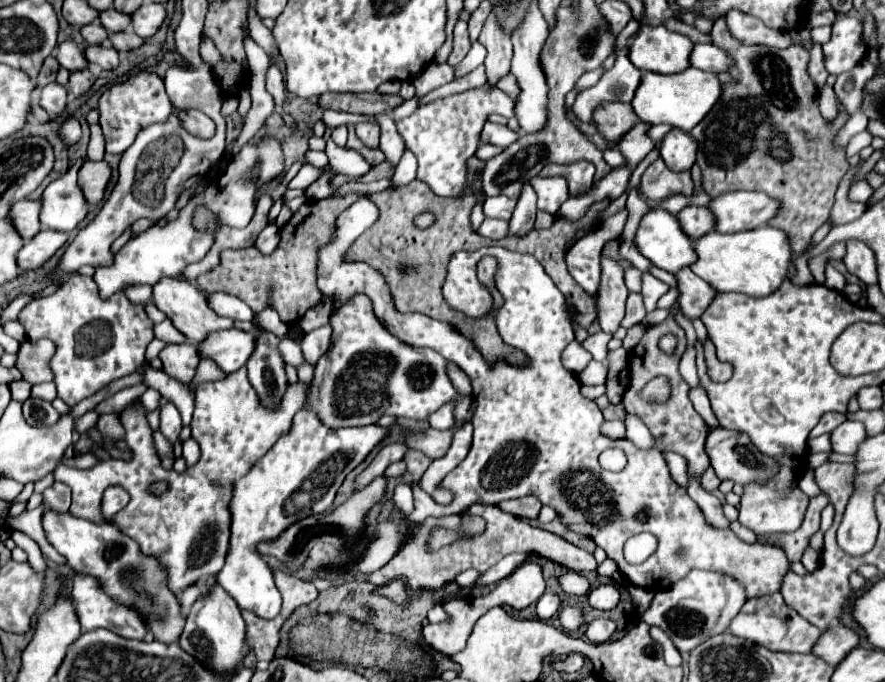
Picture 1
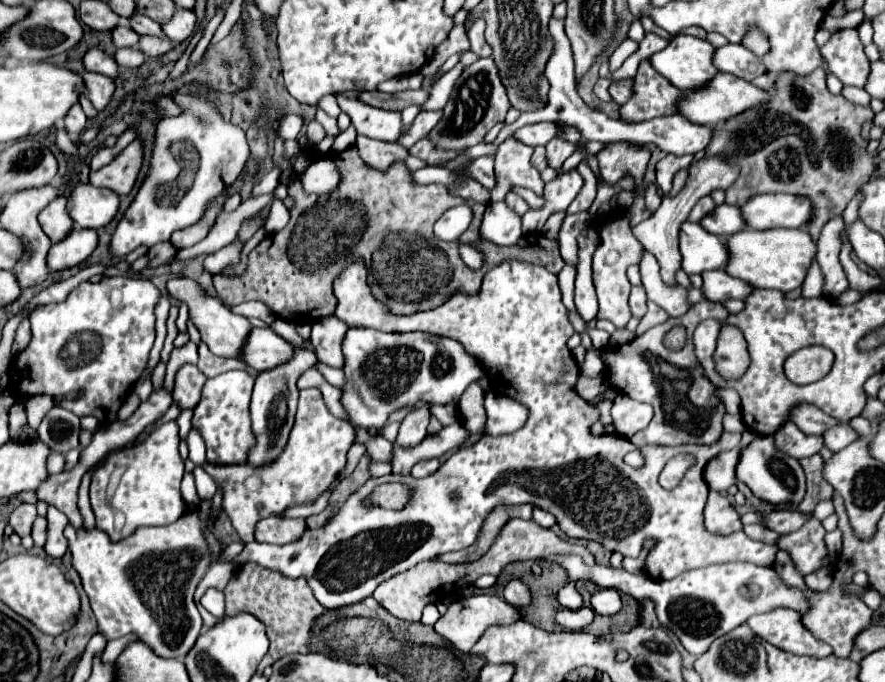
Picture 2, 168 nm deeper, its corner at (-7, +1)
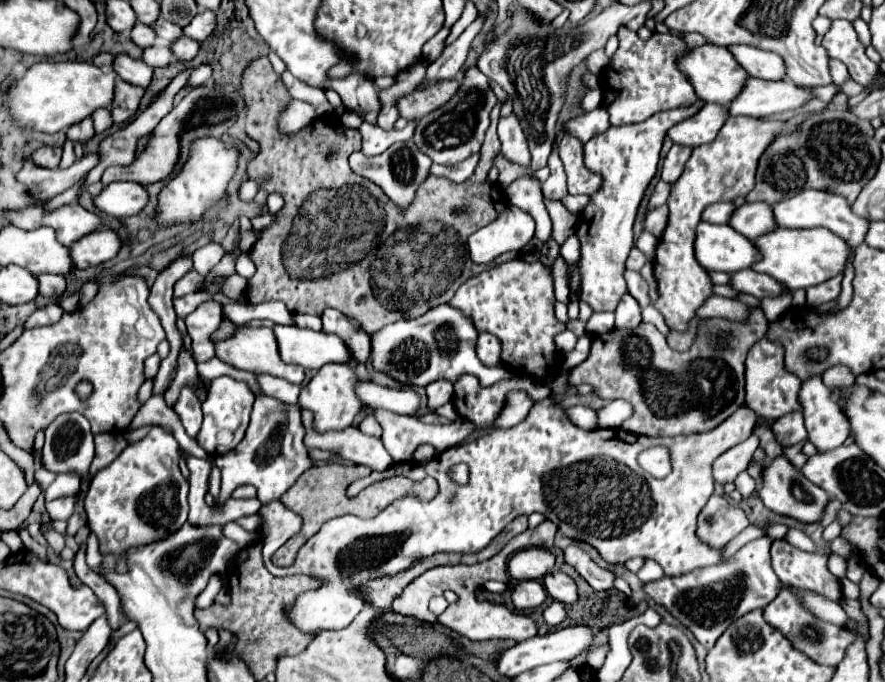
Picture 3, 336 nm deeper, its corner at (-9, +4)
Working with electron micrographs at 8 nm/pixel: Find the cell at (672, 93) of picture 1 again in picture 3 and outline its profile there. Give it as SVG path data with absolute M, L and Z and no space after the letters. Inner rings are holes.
M749 79L747 87L727 109L731 115L769 117L783 111L795 111L809 103L815 95L807 87L799 87L793 81L763 81Z

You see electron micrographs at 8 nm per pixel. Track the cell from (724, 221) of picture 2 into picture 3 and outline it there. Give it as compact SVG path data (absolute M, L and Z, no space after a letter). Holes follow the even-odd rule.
M747 203L741 205L729 223L735 231L743 233L747 239L757 239L773 229L777 229L777 221L771 205L767 203Z

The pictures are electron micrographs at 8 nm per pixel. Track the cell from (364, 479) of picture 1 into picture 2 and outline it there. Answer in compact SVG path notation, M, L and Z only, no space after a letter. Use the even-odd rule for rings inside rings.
M421 406L421 408L415 408L411 410L405 420L401 422L401 428L399 428L399 436L395 440L395 444L399 444L401 448L413 448L417 444L423 442L423 438L427 436L427 424L429 424L429 406Z

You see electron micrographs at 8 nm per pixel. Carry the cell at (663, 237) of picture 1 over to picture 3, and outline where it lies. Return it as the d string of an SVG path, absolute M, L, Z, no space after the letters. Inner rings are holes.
M701 223L697 227L695 257L707 271L735 273L749 269L761 259L759 249L729 225Z

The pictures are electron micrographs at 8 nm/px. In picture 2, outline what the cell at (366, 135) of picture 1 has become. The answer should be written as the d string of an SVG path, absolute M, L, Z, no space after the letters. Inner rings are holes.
M357 136L357 150L361 152L361 158L365 160L365 164L377 168L377 170L385 170L391 162L407 158L407 148L401 144L393 144L393 142L383 142L383 140L371 140L365 136Z

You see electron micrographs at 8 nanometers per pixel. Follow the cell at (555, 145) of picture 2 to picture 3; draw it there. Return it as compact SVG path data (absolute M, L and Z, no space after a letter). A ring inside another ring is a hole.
M557 145L553 147L553 153L549 157L549 169L551 169L549 179L541 183L543 195L549 201L561 201L567 195L567 183L565 183L565 171L563 171L561 159L557 155Z

